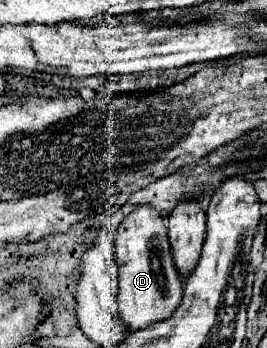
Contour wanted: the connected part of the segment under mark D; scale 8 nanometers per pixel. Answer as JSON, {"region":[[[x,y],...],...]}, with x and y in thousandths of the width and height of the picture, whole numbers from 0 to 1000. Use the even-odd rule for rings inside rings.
{"region":[[[506,586],[438,655],[438,759],[446,759],[446,897],[491,954],[543,948],[640,914],[678,874],[685,805],[648,759],[625,638],[566,586]]]}

